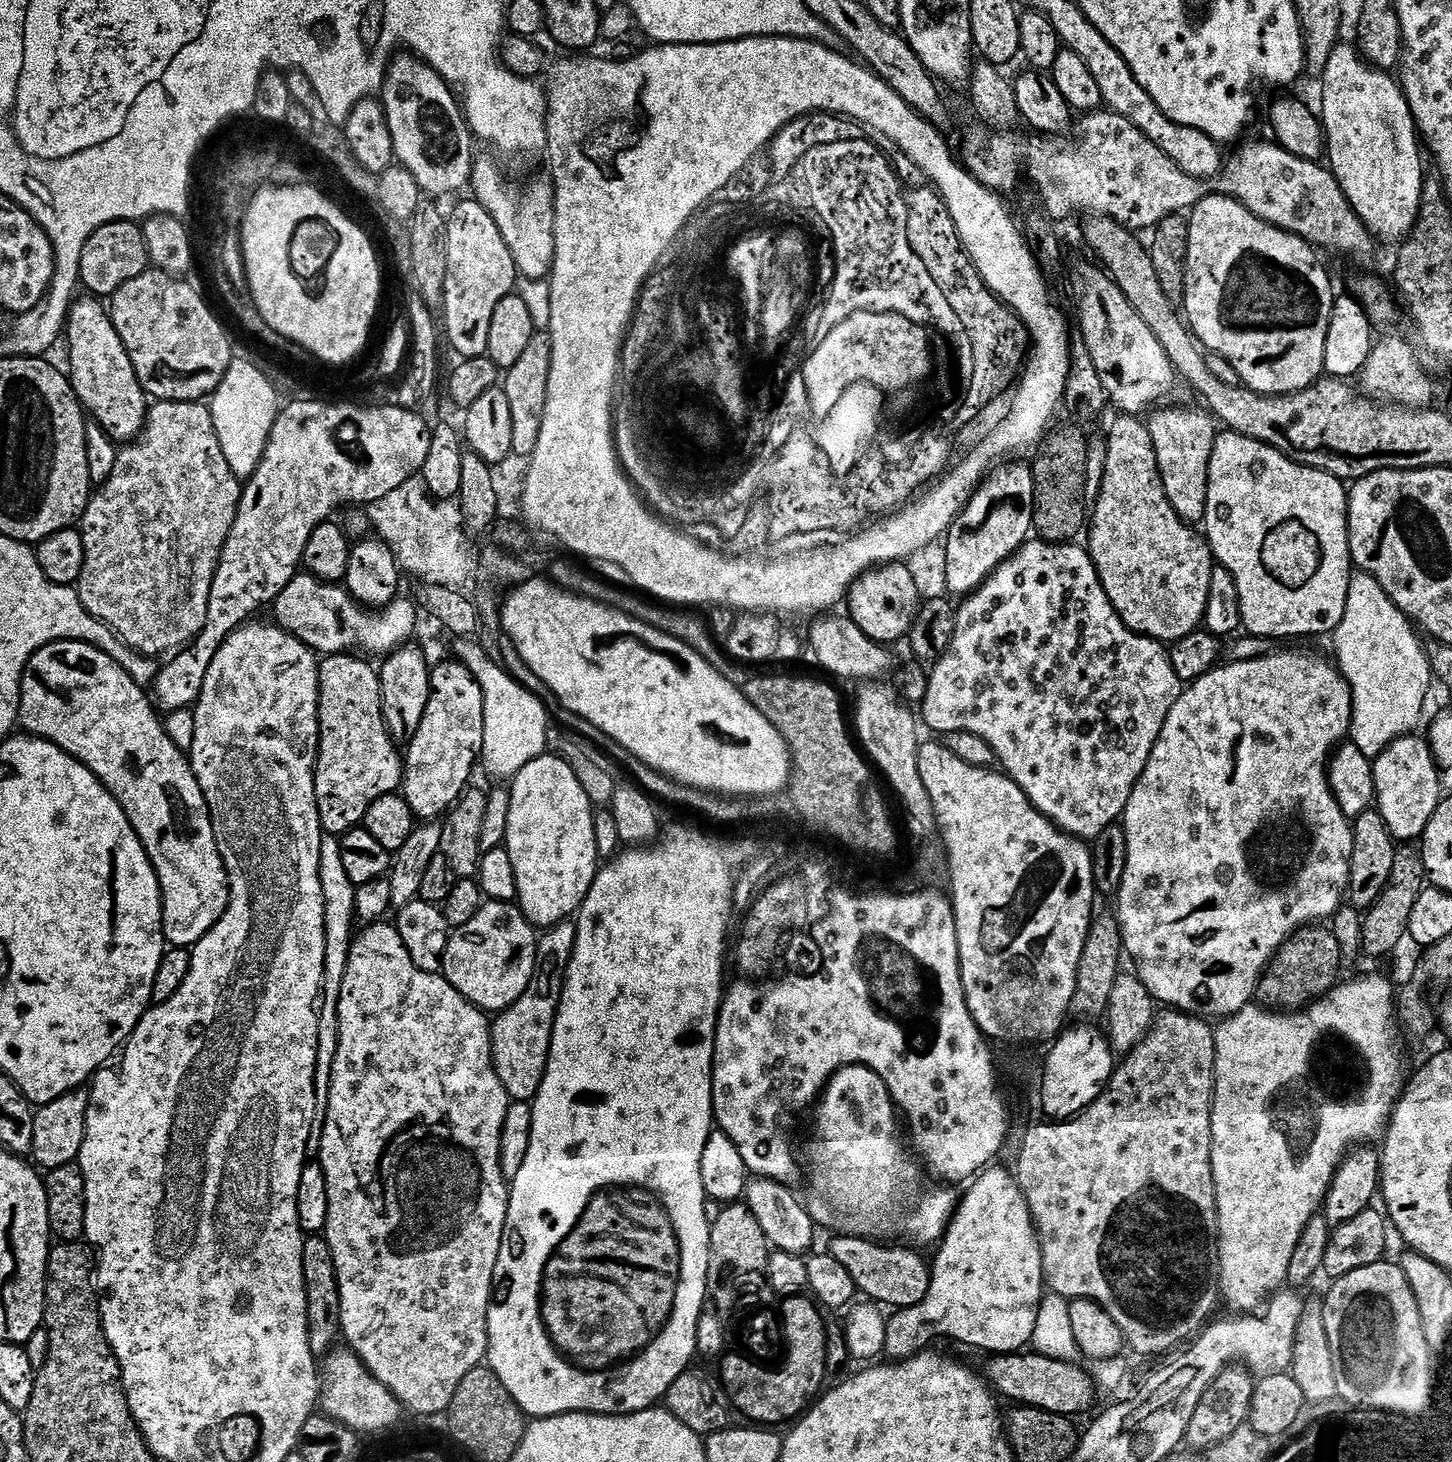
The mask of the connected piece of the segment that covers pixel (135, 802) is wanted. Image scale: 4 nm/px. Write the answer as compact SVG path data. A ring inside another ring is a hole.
M55 640L28 659L18 689L18 724L25 733L48 740L75 760L81 760L120 803L160 883L165 941L171 947L173 944L188 950L222 918L228 905L228 872L216 849L212 815L208 813L198 778L192 773L189 757L185 753L183 756L179 746L168 737L153 701L146 692L144 697L144 692L114 658L94 645L77 640Z

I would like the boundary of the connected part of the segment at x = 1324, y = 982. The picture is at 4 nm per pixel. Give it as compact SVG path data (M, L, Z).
M1324 926L1301 928L1276 951L1256 983L1254 1000L1259 1007L1281 1014L1296 1014L1317 1003L1336 987L1340 976L1340 943Z

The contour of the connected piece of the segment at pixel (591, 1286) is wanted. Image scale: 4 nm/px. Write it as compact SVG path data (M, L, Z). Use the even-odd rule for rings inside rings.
M550 1270L542 1272L538 1318L546 1326L546 1336L562 1344L568 1354L576 1356L586 1366L600 1366L606 1358L616 1358L622 1352L632 1350L632 1344L640 1346L646 1340L642 1316L626 1298L626 1292L620 1292L601 1280L592 1282L586 1278L585 1272L570 1276L554 1276Z

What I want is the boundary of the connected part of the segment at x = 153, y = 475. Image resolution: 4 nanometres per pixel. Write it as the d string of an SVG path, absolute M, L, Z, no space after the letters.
M162 400L153 403L149 407L143 432L131 446L121 447L117 451L113 473L110 474L107 482L99 485L98 491L89 499L84 508L84 514L78 521L78 531L84 547L84 565L78 581L82 606L98 622L106 625L123 644L149 658L159 657L159 652L169 651L168 653L171 653L173 650L183 649L196 639L202 626L206 626L206 614L210 610L210 590L214 586L214 574L218 570L218 562L222 558L226 538L234 526L236 507L240 504L241 481L232 471L230 462L226 462L226 454L222 454L222 446L218 442L218 434L214 430L212 421L212 408L206 405L207 403L191 400L186 402Z

